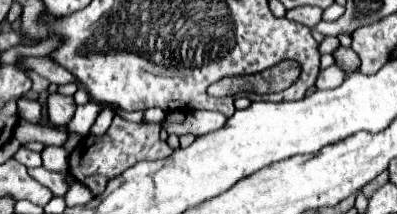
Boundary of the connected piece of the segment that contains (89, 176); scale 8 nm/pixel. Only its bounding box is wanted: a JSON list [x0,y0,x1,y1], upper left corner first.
[68,116,174,196]

